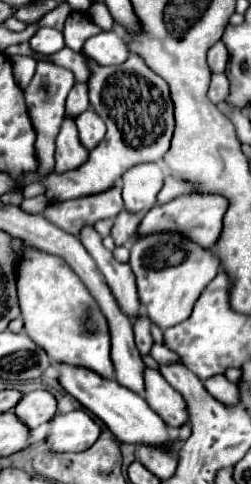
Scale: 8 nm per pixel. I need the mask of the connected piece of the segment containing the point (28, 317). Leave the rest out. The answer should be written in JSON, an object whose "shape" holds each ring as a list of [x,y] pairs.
{"shape":[[[32,247],[20,249],[20,261],[16,263],[16,291],[24,331],[48,353],[50,359],[82,365],[102,377],[114,379],[108,323],[96,299],[92,299],[90,291],[64,259]]]}

